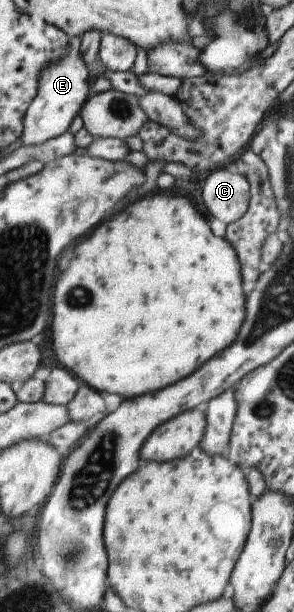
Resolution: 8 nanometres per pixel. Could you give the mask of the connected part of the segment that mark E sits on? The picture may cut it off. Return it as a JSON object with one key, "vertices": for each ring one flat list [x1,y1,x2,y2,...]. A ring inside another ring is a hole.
{"vertices":[[70,38,70,50,68,55,59,63,52,64,42,72,40,77,39,94,34,99,25,117,24,134,22,144,25,146,40,146,71,129,75,117,80,115,87,101,92,96,89,92,89,67,82,60,80,52,82,38]]}

